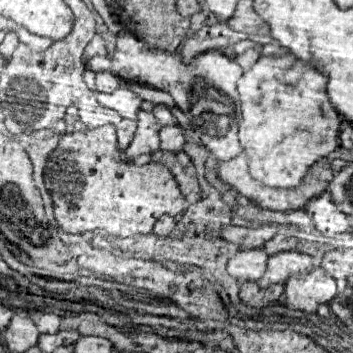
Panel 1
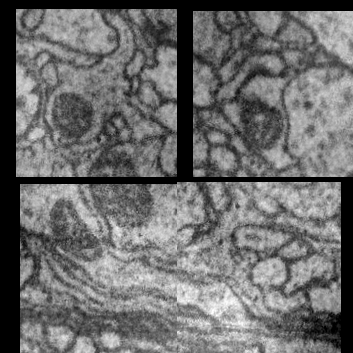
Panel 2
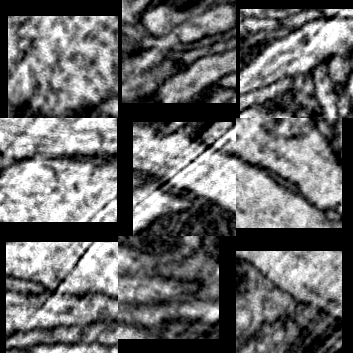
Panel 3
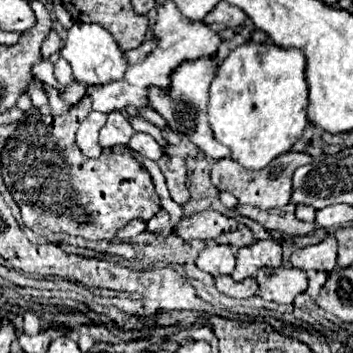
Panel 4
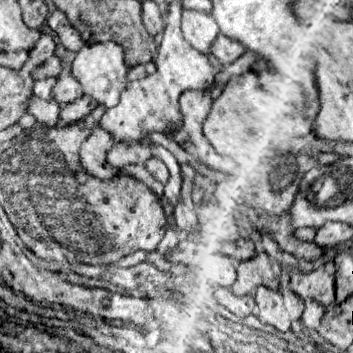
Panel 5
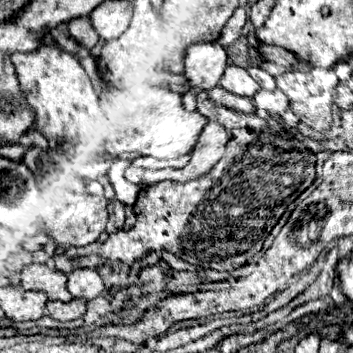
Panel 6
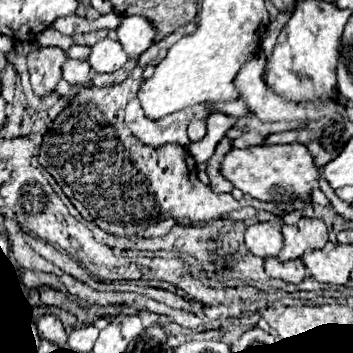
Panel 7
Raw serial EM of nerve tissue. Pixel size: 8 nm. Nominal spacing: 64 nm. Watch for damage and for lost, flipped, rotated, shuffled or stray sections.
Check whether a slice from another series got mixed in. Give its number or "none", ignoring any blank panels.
3

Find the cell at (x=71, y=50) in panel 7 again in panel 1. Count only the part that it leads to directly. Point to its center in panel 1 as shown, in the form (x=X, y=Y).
(x=128, y=105)

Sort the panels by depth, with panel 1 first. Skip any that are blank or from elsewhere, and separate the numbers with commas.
1, 2, 4, 5, 6, 7

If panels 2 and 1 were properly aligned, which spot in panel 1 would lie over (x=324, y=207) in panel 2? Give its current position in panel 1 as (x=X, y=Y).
(x=302, y=206)

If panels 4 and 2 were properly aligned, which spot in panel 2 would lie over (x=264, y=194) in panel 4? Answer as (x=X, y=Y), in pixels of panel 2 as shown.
(x=311, y=205)

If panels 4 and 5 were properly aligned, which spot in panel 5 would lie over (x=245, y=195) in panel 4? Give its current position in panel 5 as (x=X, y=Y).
(x=250, y=197)

